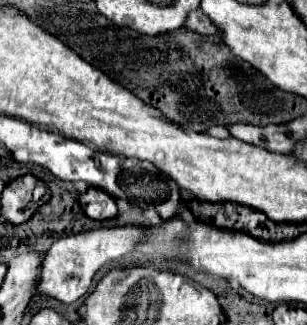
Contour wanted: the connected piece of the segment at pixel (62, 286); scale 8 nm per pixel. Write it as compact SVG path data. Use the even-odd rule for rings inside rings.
M117 226L117 228L95 228L95 230L85 230L79 234L59 238L43 256L43 272L37 290L57 298L65 304L75 302L83 294L87 294L93 276L97 270L111 262L121 258L123 254L133 252L133 246L139 242L139 228L135 226Z

